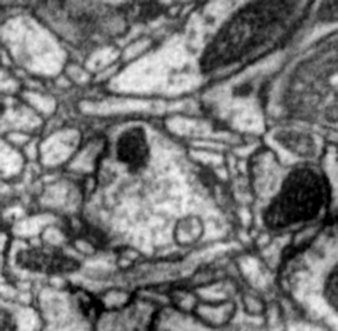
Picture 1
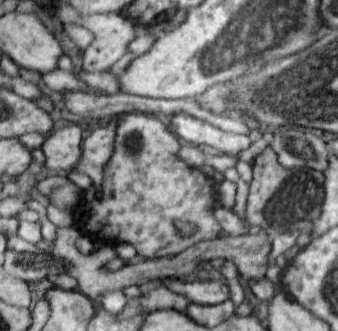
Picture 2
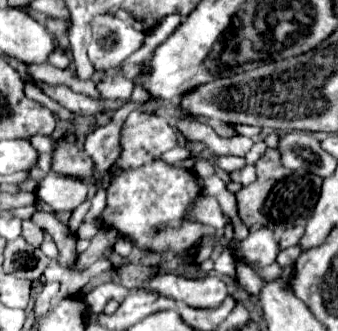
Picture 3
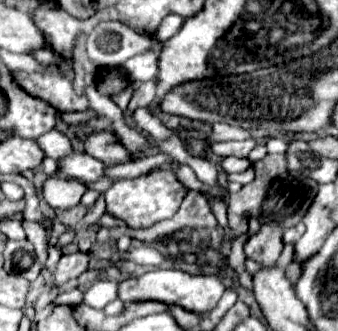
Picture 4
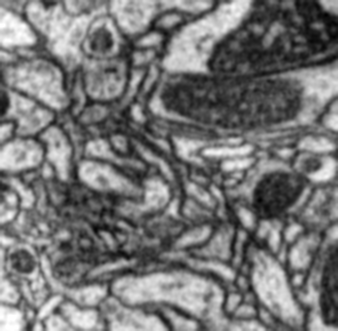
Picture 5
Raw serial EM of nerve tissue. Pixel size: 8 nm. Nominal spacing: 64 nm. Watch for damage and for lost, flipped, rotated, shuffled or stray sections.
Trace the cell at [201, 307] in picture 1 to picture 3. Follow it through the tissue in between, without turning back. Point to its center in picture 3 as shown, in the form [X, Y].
[204, 321]

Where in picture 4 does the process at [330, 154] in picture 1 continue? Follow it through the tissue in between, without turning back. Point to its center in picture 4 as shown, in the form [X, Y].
[337, 202]

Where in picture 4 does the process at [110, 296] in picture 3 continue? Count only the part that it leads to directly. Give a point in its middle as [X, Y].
[96, 297]

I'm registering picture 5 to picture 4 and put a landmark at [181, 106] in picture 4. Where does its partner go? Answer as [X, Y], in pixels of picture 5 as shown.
[177, 109]

